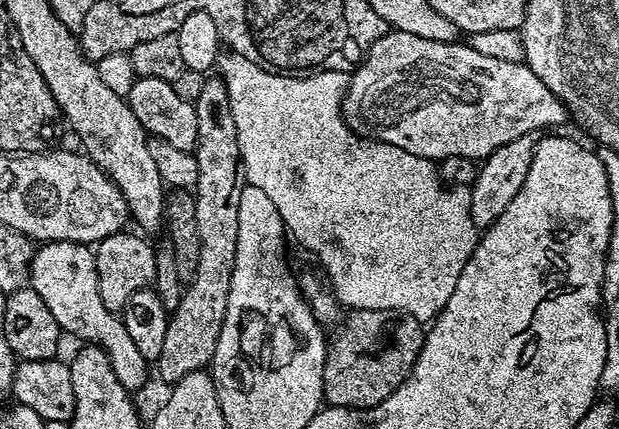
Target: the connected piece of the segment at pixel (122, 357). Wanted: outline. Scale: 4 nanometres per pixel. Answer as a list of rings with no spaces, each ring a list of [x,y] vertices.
[[[50,242],[41,244],[34,253],[30,262],[29,286],[44,299],[45,305],[51,310],[52,317],[56,318],[56,323],[65,334],[70,334],[87,341],[93,346],[104,349],[112,365],[113,373],[119,378],[120,383],[126,390],[136,391],[145,385],[148,379],[149,360],[141,356],[137,351],[137,346],[133,344],[132,337],[128,334],[121,321],[121,318],[108,309],[101,300],[99,289],[99,277],[96,274],[96,263],[94,251],[85,243],[78,242]]]

